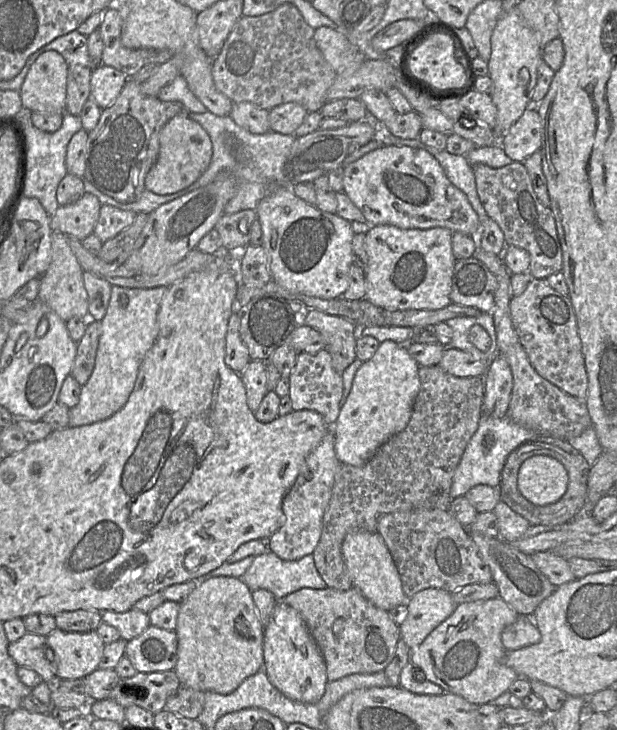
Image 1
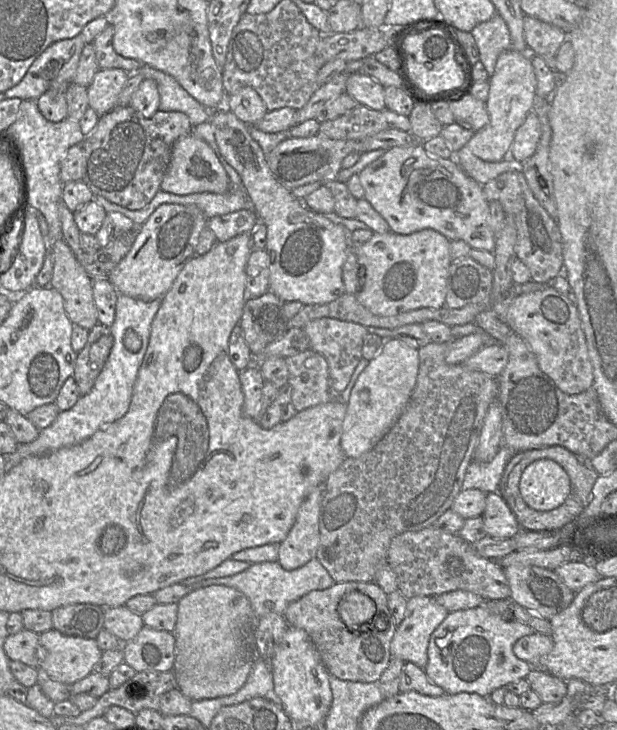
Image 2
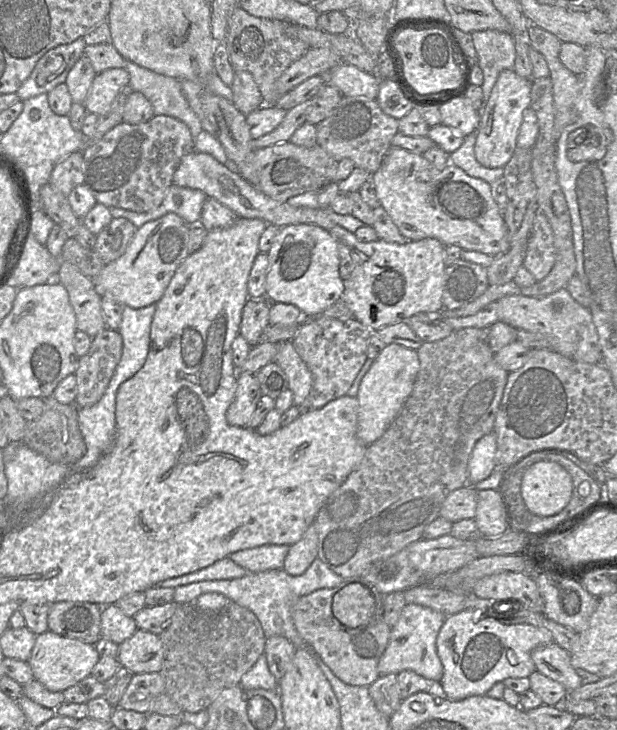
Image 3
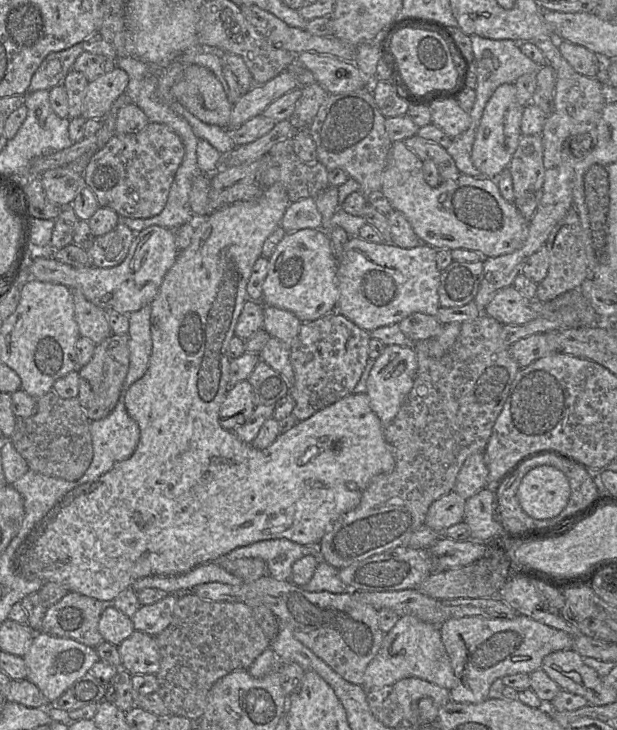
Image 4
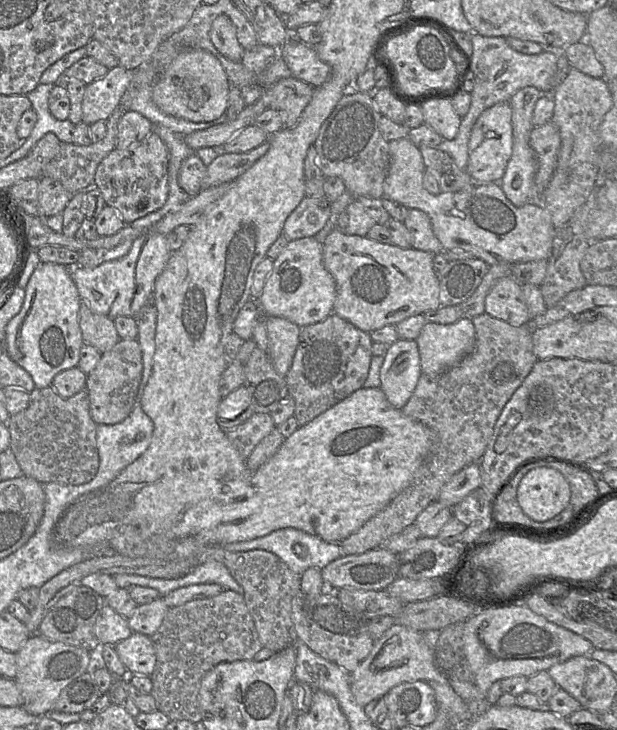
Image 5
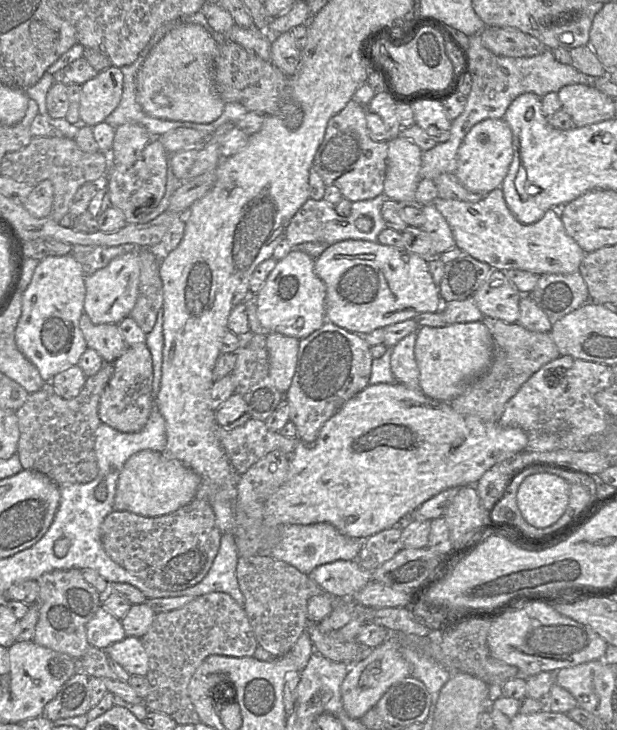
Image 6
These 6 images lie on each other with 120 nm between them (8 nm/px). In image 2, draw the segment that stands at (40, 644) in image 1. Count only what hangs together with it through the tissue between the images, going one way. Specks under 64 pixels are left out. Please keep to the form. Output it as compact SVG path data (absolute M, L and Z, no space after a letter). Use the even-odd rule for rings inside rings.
M24 628L16 634L8 635L3 647L5 654L10 660L39 668L37 657L38 643L39 634Z

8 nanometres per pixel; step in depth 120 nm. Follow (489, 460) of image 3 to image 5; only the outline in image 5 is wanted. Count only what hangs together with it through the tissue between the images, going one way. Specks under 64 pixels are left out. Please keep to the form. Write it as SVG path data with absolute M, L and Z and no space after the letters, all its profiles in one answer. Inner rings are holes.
M473 462L456 473L442 488L437 501L453 508L473 490L481 487L479 462Z

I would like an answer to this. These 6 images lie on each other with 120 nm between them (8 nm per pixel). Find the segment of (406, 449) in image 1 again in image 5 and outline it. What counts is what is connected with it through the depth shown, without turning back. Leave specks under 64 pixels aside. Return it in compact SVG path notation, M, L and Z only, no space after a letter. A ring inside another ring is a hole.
M487 313L471 319L475 327L475 346L460 362L437 377L421 373L416 388L401 409L411 419L419 421L435 433L435 443L423 465L415 473L410 485L400 492L382 511L368 520L360 529L340 542L343 556L359 555L381 547L392 536L402 532L415 522L427 506L437 501L443 486L460 470L473 462L479 462L494 432L494 426L504 406L522 384L538 358L533 352L532 330L527 324L511 326Z

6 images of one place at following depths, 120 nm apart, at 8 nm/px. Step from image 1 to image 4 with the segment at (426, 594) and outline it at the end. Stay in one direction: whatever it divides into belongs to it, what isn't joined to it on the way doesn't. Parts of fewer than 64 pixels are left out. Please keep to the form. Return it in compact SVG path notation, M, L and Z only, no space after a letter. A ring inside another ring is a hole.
M403 615L385 634L380 650L366 668L362 686L368 691L393 686L408 677L417 677L448 690L456 685L456 677L441 640L440 627L412 615Z

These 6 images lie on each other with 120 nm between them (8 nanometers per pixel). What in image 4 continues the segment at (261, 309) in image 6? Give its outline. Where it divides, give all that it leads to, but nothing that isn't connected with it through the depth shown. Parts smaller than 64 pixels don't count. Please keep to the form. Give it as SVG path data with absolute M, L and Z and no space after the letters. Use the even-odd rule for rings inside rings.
M302 229L286 233L268 259L269 269L263 283L263 306L291 311L302 323L337 312L339 290L337 266L331 241L323 229Z

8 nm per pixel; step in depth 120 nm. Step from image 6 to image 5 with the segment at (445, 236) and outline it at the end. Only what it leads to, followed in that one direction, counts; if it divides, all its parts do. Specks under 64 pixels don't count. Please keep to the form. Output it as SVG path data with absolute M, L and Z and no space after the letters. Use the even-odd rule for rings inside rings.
M409 209L403 223L411 235L411 248L433 255L444 252L441 243L433 233L427 214L417 209Z

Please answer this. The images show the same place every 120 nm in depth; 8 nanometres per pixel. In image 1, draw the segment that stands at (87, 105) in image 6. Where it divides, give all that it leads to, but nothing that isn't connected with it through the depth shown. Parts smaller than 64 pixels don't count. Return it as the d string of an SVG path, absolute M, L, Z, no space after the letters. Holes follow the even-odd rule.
M107 65L96 66L90 79L90 97L102 109L113 104L128 80L123 72Z

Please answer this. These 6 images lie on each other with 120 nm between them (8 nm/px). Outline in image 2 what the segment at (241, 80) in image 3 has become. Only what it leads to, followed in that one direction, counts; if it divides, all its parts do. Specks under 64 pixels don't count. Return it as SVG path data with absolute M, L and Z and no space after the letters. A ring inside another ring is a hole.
M250 86L229 94L224 101L224 107L247 125L256 124L268 112L262 98Z

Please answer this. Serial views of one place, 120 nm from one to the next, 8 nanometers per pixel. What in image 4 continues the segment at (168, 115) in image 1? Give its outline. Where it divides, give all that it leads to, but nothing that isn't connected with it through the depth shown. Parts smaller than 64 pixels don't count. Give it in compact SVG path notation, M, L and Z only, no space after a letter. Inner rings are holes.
M149 122L137 133L115 133L96 151L84 171L85 184L94 192L100 207L114 210L119 217L151 218L164 209L184 155L183 142L173 129Z

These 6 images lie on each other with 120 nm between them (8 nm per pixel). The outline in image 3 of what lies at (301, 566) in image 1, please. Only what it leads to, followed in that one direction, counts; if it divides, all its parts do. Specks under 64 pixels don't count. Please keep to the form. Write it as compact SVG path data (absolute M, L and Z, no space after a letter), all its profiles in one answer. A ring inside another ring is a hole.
M318 557L310 567L299 576L288 574L283 568L262 572L246 573L240 578L203 580L174 588L174 600L177 604L189 603L208 592L220 593L229 600L249 609L258 618L266 638L282 636L296 648L306 645L299 635L292 618L292 608L298 599L321 588L334 588L344 579L329 569Z

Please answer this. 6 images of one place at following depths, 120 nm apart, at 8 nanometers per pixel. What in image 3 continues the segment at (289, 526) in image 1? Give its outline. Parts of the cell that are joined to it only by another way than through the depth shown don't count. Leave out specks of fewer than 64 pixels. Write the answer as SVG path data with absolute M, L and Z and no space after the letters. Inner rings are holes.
M312 523L302 538L291 545L283 569L292 576L302 575L318 555L318 534Z

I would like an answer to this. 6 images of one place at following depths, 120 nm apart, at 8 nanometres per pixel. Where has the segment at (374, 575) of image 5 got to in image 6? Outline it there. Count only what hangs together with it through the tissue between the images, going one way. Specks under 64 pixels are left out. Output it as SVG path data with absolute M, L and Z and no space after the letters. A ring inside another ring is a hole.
M337 560L318 566L308 576L336 599L347 599L363 589L372 580L372 574L356 560Z

